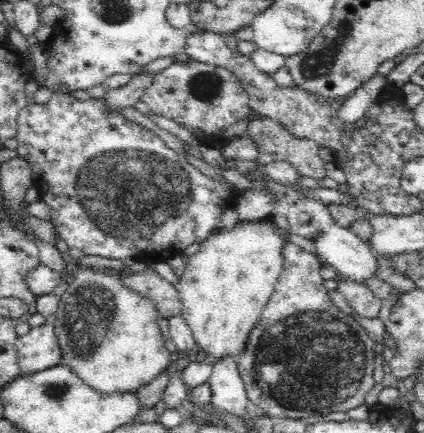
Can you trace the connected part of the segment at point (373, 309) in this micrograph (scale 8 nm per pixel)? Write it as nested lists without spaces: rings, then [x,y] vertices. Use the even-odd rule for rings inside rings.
[[[337,280],[336,289],[346,301],[350,308],[367,320],[374,320],[379,317],[382,302],[380,295],[374,294],[366,284],[358,284],[352,281]]]

